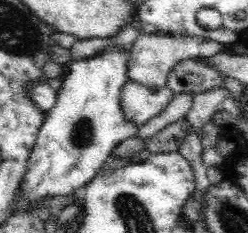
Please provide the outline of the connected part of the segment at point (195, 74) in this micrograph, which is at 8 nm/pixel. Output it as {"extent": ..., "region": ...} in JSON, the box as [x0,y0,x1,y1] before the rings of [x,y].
{"extent":[167,59,226,94],"region":[[[193,59],[176,64],[176,68],[168,74],[167,85],[176,94],[180,91],[206,92],[212,88],[222,88],[224,82],[226,82],[224,73],[220,74]]]}

